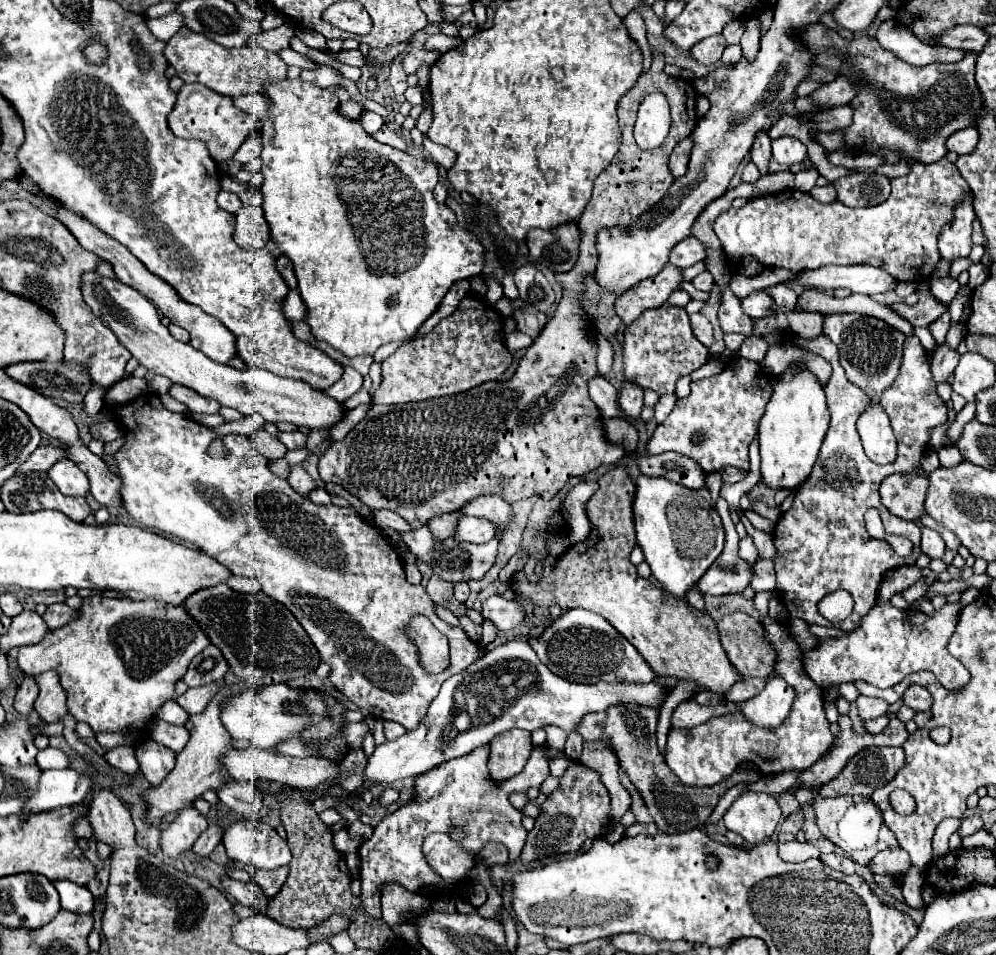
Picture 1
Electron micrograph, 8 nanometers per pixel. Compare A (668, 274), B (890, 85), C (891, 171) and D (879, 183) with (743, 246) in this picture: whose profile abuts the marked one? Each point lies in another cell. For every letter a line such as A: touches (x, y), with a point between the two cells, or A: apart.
A: apart
B: touches (930, 162)
C: touches (903, 176)
D: touches (867, 206)

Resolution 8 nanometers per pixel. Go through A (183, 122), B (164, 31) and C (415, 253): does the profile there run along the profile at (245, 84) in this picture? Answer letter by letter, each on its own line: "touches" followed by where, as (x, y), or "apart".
A: touches (209, 88)
B: touches (175, 33)
C: touches (271, 79)

